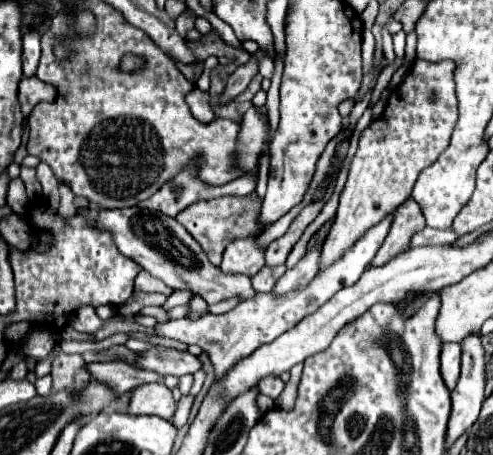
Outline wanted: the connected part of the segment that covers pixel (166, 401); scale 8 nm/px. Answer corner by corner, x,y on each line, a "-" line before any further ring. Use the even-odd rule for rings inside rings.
165,384
139,386
131,392
127,412
129,414
153,414
153,416
171,420
173,412
175,412
175,402
173,402
171,390

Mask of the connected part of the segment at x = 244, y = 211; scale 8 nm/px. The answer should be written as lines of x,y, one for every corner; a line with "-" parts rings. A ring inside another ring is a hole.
253,192
247,198
215,198
215,200
195,202
187,210
179,212
175,220
181,226
185,226
185,230
191,232
191,236
201,244
201,248
207,254
209,262
213,266
219,266
221,256
223,256
223,250
227,248
229,242
233,242
237,238
245,238
245,236
255,234
259,230
259,224
257,224
259,208
261,208
261,200
-
205,238
209,242
213,242
213,244
205,244

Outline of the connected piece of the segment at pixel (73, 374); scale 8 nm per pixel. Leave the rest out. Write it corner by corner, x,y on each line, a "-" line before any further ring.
59,352
53,360
51,378
53,378
53,392
63,388
81,390
81,386
89,382
91,374
85,370
85,360
81,356
69,356

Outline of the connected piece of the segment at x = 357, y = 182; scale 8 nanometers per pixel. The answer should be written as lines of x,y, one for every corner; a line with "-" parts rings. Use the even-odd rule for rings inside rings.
417,58
411,64
411,70
407,72
405,80
397,88
391,90
381,118
371,122
361,132
359,148
349,164
349,176
347,176
345,188
341,192
335,222
329,230
329,236
327,236
323,252
321,252
321,268
335,262
335,258
339,258
339,254
343,254
343,250
347,250
347,246
351,246
351,242
355,242
355,238
359,238
359,234
363,234
363,230
369,230
375,222
379,222
379,218
383,218
383,214
391,214
391,210
395,210
395,206
403,204
411,196
411,190
413,190
421,170
431,166
439,158
439,154
443,150
447,150
451,130
455,128
455,122
457,122
455,68
457,68
457,64
453,60
427,62
427,60
-
431,94
435,94
437,100
429,100

